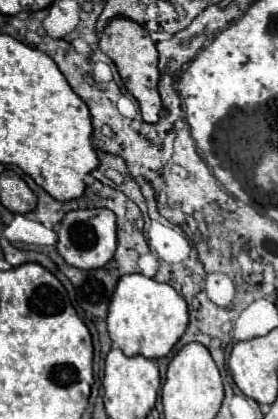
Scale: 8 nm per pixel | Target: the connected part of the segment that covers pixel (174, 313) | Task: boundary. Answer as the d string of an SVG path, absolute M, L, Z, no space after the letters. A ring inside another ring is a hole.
M125 274L119 278L109 304L109 336L125 356L143 354L145 358L163 358L171 352L175 342L183 336L189 324L189 310L185 300L173 286L161 284L143 274Z

